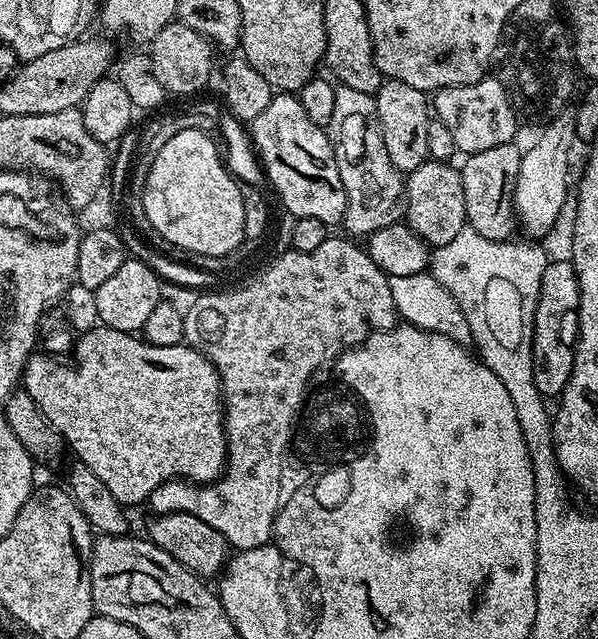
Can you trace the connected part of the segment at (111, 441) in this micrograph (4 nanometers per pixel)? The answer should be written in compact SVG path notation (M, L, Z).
M99 326L81 333L77 337L72 349L72 357L78 365L69 368L66 364L58 364L57 359L46 354L34 354L26 361L26 368L22 372L21 387L26 390L38 407L42 416L62 436L65 447L74 451L73 459L77 463L88 466L104 486L108 486L108 494L116 498L124 506L149 501L152 490L169 480L183 479L192 484L212 484L221 477L226 467L226 429L224 427L224 401L222 398L222 383L218 377L218 371L212 366L212 362L201 352L191 348L183 342L176 346L152 346L137 335L120 330L112 330L105 326Z

